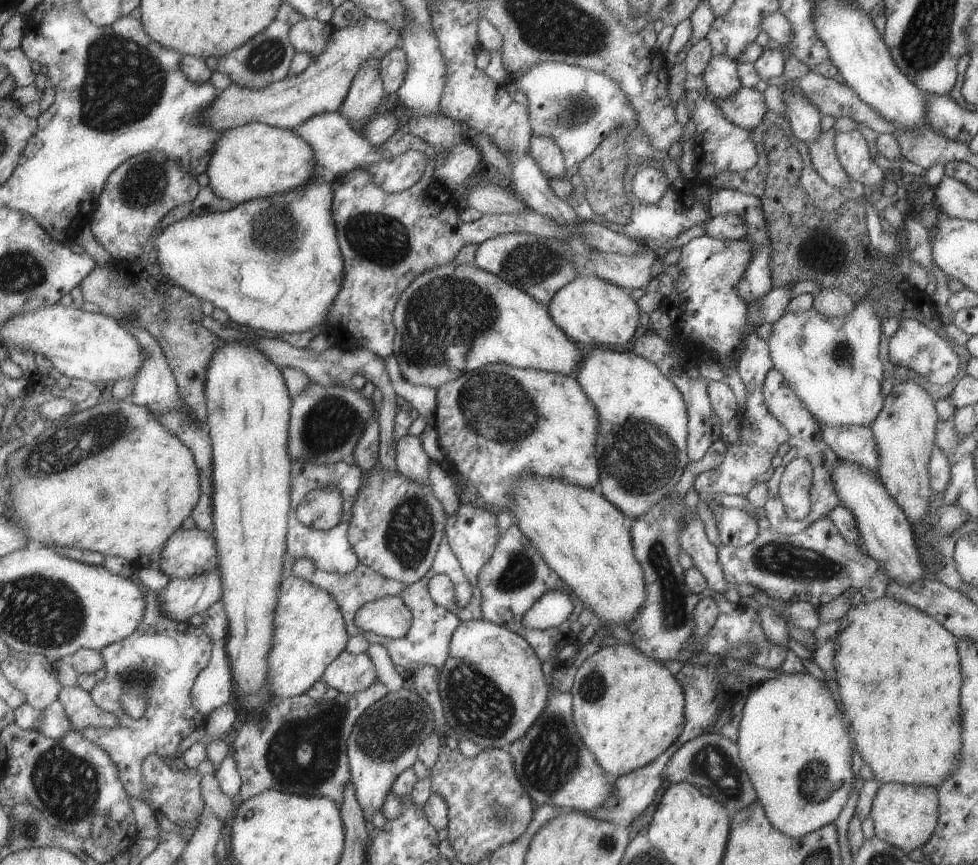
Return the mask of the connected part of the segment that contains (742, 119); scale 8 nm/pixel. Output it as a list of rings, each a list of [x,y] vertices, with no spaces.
[[[739,87],[727,98],[711,96],[719,112],[735,126],[751,130],[767,110],[762,92],[754,87]]]

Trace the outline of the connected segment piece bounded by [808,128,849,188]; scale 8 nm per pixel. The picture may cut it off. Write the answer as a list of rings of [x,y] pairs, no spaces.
[[[831,128],[820,132],[816,139],[808,142],[808,153],[812,167],[823,180],[833,187],[842,187],[848,180],[848,176],[839,164],[835,149],[834,138],[836,132]]]

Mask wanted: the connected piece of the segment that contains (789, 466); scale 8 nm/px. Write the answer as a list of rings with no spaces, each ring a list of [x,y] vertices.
[[[791,459],[781,470],[778,495],[787,518],[799,520],[809,512],[811,479],[812,468],[805,459]]]

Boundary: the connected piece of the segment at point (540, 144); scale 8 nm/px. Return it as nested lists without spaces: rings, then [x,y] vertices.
[[[532,134],[528,153],[547,180],[565,176],[563,153],[550,136]]]

